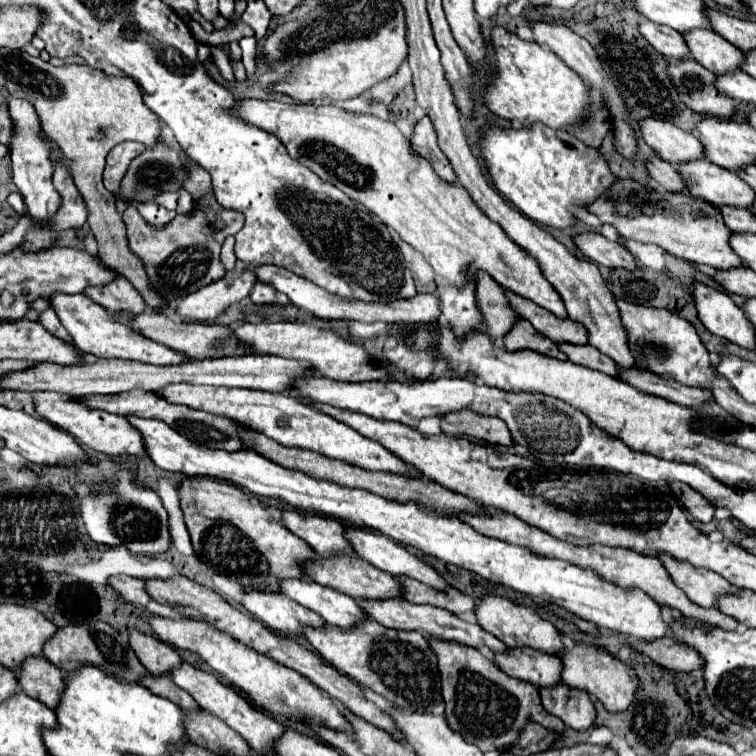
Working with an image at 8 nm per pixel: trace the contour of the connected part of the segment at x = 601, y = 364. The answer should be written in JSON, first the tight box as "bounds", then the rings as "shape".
{"bounds":[559,343,619,379],"shape":[[[561,343],[559,345],[561,351],[567,353],[569,361],[577,363],[577,365],[583,365],[587,369],[595,369],[595,371],[601,371],[605,375],[611,375],[617,379],[619,375],[619,367],[617,363],[611,359],[611,357],[605,357],[599,349],[593,349],[591,345],[569,345],[569,343]]]}

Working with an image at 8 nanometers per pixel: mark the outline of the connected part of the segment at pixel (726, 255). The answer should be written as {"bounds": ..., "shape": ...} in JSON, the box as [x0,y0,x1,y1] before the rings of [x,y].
{"bounds":[587,179,743,269],"shape":[[[615,179],[615,183],[603,193],[603,197],[595,199],[591,205],[587,205],[587,209],[591,213],[595,213],[599,217],[601,223],[609,223],[613,225],[621,237],[625,239],[637,239],[641,243],[653,243],[663,247],[667,253],[681,257],[685,261],[697,261],[697,263],[705,263],[709,267],[715,269],[729,269],[729,265],[743,265],[739,261],[739,257],[733,253],[733,249],[729,249],[729,237],[731,231],[727,229],[727,225],[721,221],[721,213],[717,207],[709,205],[707,201],[701,199],[693,199],[687,193],[667,193],[667,191],[657,191],[653,187],[645,187],[639,181],[633,179]]]}

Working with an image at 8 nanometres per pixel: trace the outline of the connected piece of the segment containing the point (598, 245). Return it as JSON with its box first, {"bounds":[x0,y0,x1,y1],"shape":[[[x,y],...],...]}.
{"bounds":[573,231,635,269],"shape":[[[585,231],[573,237],[575,247],[593,263],[605,265],[605,267],[623,267],[623,269],[635,269],[633,255],[617,241],[605,239],[601,233]]]}

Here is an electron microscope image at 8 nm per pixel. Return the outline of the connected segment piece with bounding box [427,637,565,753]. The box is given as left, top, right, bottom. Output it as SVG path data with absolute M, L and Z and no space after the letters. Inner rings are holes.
M427 637L427 641L439 659L441 691L447 705L449 727L461 733L469 743L477 745L483 753L505 751L517 739L517 733L527 719L537 721L547 729L557 729L557 733L565 731L565 725L543 709L533 683L509 677L491 659L469 645L437 637Z

